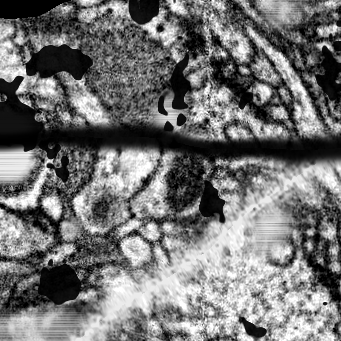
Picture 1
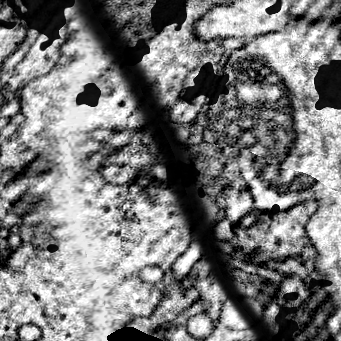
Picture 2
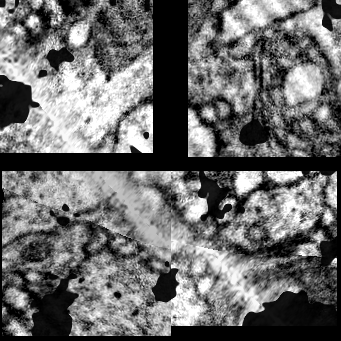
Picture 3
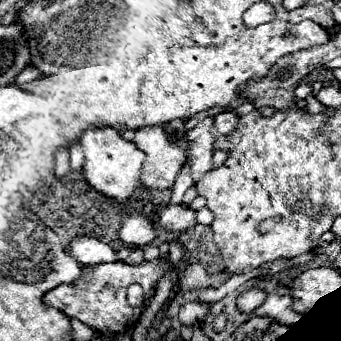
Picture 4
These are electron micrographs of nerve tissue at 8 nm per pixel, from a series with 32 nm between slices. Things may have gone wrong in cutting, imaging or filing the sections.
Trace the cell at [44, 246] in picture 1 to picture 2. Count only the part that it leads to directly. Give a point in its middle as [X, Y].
[263, 237]

